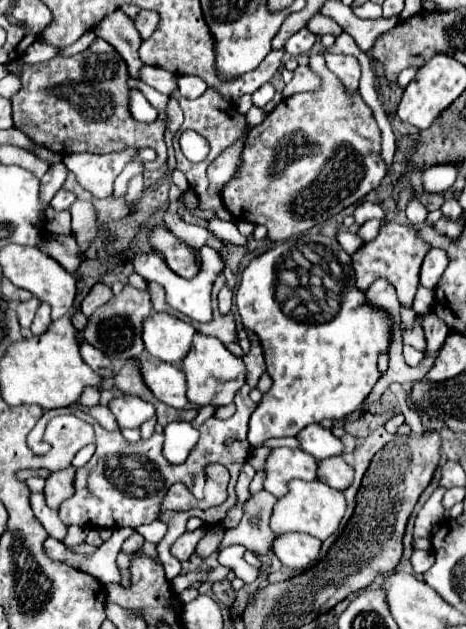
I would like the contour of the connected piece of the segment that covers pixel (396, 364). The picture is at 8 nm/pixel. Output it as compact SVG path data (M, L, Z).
M392 327L392 345L390 345L390 363L388 363L388 371L384 373L384 377L380 377L372 392L365 399L365 403L379 400L380 396L388 388L390 383L406 383L406 381L414 382L425 378L426 371L434 365L441 348L425 357L416 367L410 367L404 363L402 357L402 341L400 341L400 331L396 331L396 327Z

